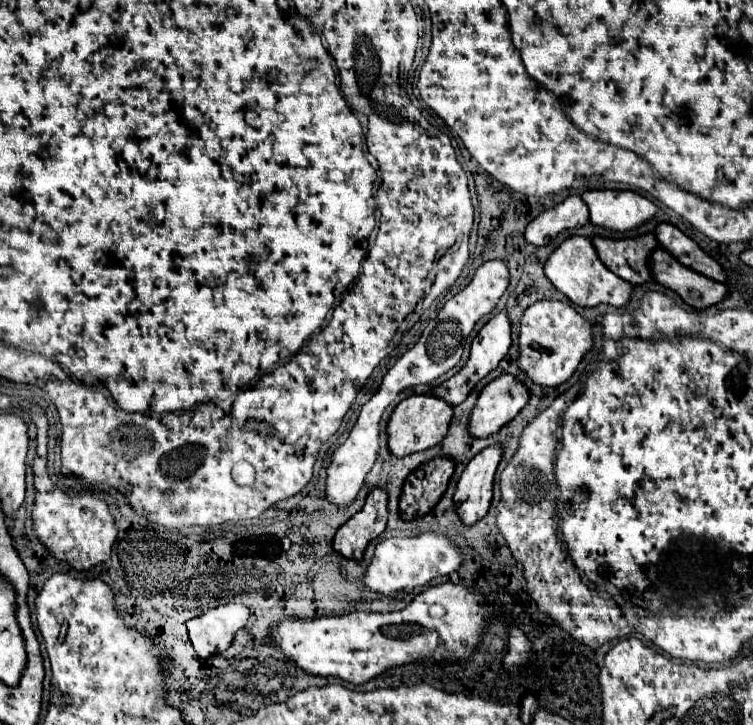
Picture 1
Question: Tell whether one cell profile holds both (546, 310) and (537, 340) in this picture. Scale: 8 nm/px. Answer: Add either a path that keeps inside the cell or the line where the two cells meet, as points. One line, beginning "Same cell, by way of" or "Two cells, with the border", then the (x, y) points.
Same cell, by way of (530, 319), (535, 331)

